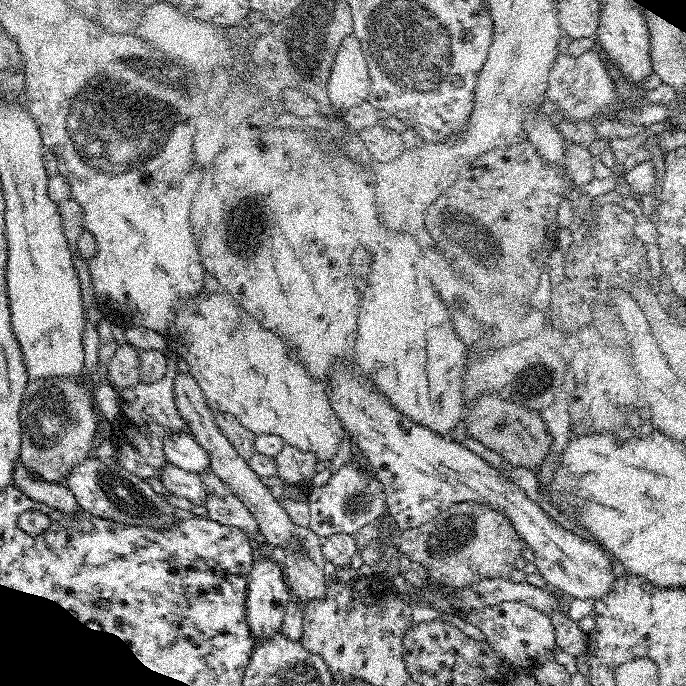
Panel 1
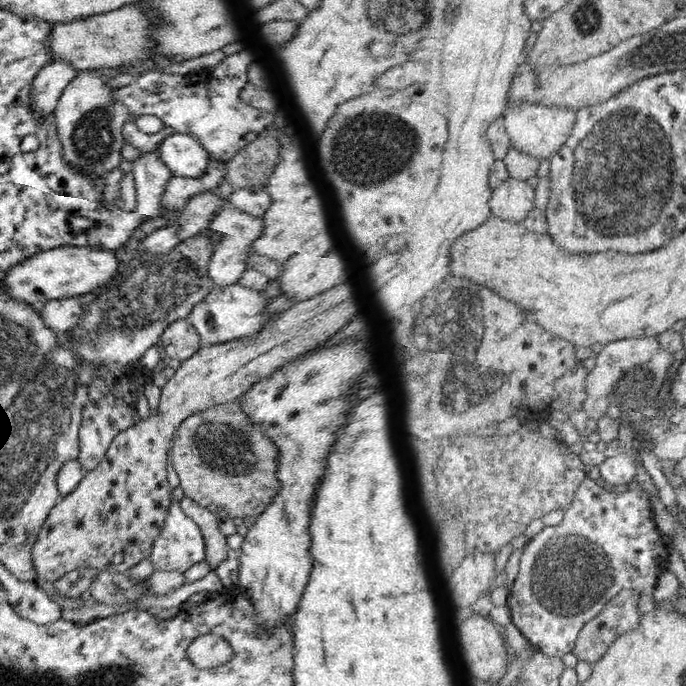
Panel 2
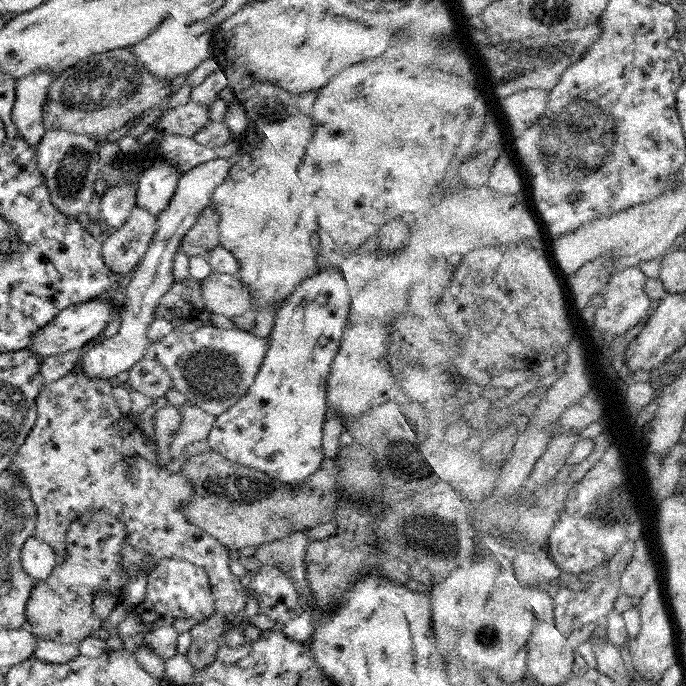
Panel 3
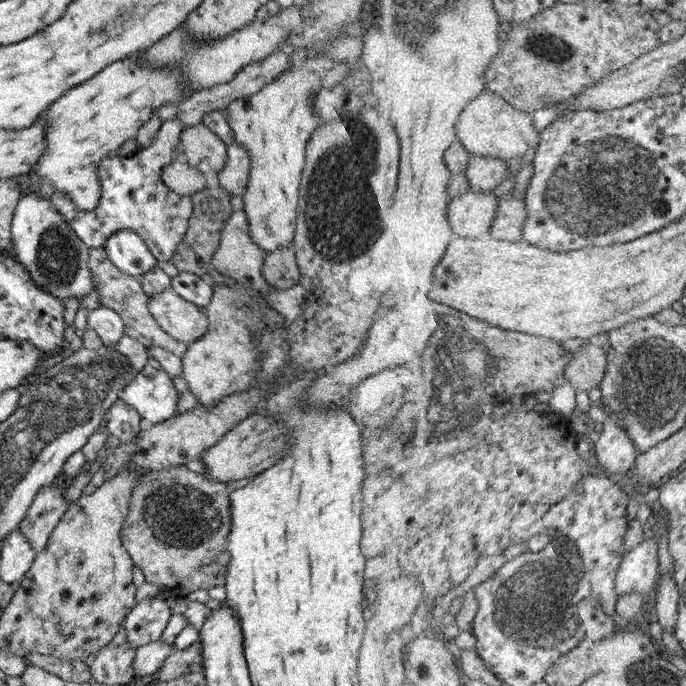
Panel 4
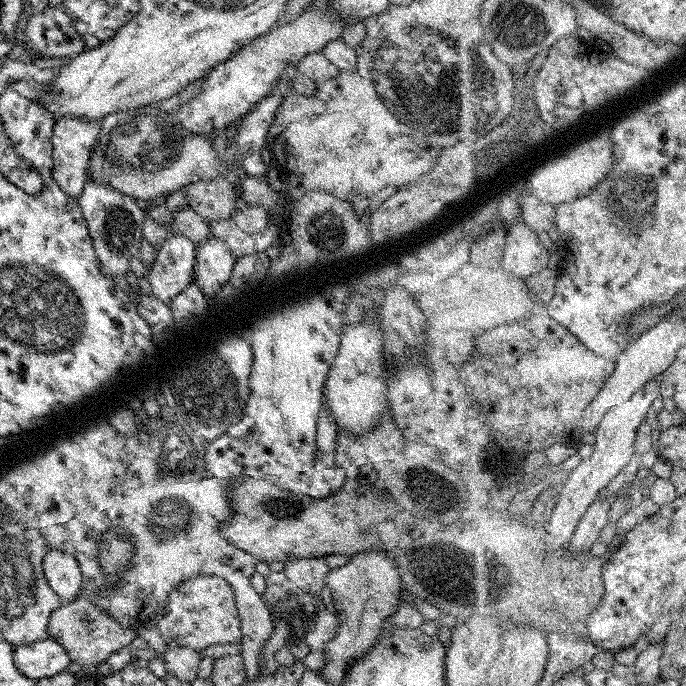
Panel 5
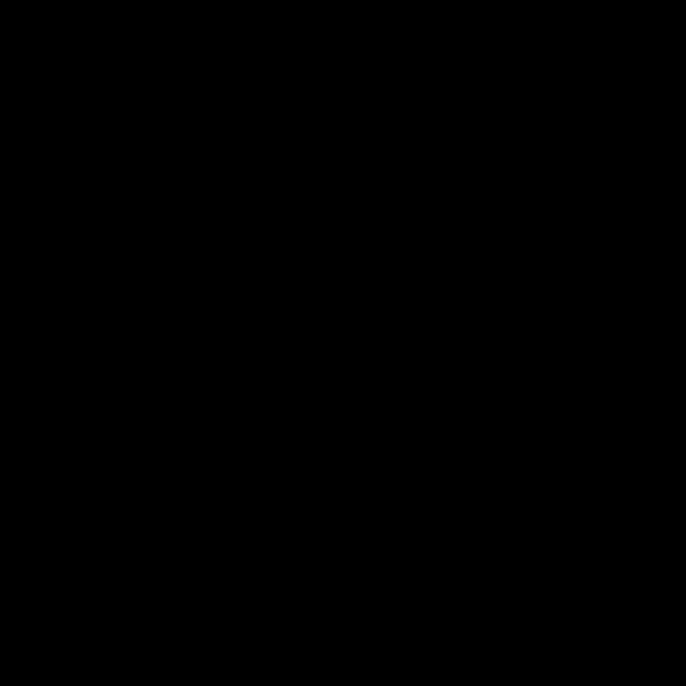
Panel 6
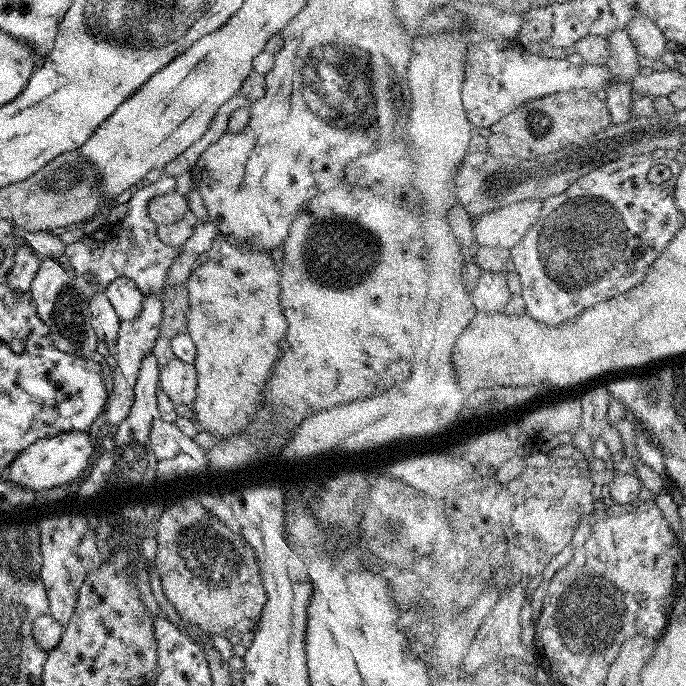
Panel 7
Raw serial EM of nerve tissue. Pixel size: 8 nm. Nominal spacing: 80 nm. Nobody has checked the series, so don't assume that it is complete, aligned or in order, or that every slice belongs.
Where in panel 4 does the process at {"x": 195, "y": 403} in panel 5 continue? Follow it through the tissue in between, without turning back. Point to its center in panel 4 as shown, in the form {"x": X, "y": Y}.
{"x": 154, "y": 396}

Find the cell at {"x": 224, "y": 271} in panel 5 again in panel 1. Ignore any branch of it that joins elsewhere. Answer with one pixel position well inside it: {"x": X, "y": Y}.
{"x": 183, "y": 452}

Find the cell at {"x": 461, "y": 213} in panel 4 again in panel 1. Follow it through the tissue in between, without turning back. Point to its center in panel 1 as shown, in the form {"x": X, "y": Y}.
{"x": 385, "y": 143}

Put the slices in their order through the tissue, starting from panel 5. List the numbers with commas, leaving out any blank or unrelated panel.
5, 3, 1, 7, 2, 4

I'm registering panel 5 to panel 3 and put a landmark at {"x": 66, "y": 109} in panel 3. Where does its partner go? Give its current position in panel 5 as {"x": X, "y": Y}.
{"x": 103, "y": 170}

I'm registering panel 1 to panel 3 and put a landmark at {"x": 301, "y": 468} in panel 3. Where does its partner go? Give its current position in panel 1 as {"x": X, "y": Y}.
{"x": 473, "y": 472}

